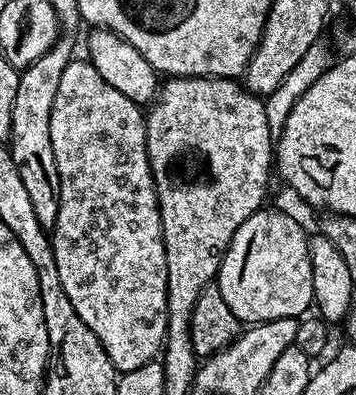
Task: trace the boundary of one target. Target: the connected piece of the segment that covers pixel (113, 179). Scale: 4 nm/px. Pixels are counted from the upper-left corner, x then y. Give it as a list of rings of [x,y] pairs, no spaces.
[[[74,58],[73,62],[63,69],[63,77],[59,80],[59,89],[55,93],[55,105],[51,105],[51,149],[55,149],[55,165],[59,169],[59,217],[51,228],[56,268],[63,290],[71,299],[75,312],[83,319],[88,329],[91,329],[103,345],[107,357],[111,357],[118,372],[124,373],[131,369],[139,369],[139,365],[147,365],[158,358],[165,342],[167,329],[167,253],[163,245],[163,229],[161,214],[157,204],[157,190],[149,164],[147,141],[145,140],[145,115],[142,108],[132,103],[119,89],[107,85],[103,77],[84,58]]]

